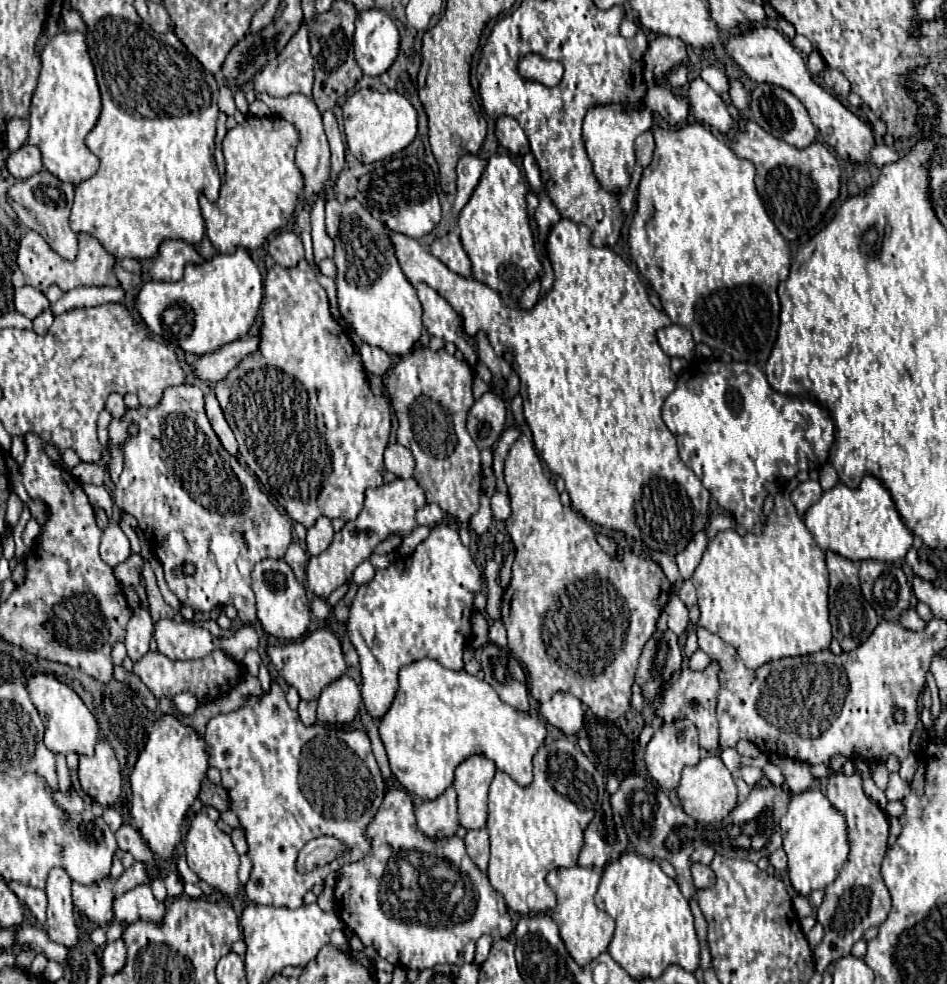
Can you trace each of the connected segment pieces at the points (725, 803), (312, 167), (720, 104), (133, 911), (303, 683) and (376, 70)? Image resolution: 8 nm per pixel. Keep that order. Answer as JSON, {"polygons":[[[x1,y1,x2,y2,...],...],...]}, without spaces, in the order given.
{"polygons":[[[709,755,701,759,695,767,685,767,681,773,681,781,677,787,677,797,681,801,683,811,689,817,695,817,697,821,711,823,711,821,721,821,727,817,727,813,737,805,737,787,733,781,731,771,723,765,721,757]],[[295,93,295,95,289,95,285,99,275,99,275,97,269,97,269,95,263,95,261,97,267,107,281,119,289,121,291,125,295,125,297,133,299,133,299,147,297,147,297,153,295,153,295,165,297,169,301,171,303,175,303,203,307,205,309,199,313,195,317,195,325,181,329,179,329,145,327,145,327,137,325,137,325,131,323,131,323,123,321,123,321,113,317,109,317,105,313,103,311,97,307,95,301,95,301,93]],[[697,77,689,83,687,99,691,105,691,113,695,115,697,121,707,123,709,127,713,127,721,133,727,133,731,129,733,117,729,115,725,101,701,77]],[[137,885,129,893,115,899,115,921,119,923,135,923,135,921,147,921,147,923,161,923,165,917,165,903,157,901,151,893,149,885]],[[317,629,311,635,299,639,299,641,291,641,283,647,271,647,269,655,273,659,273,665,277,669,279,675,283,675,283,679,295,687,301,695,301,699,311,701,311,699,319,699,319,693,335,679,339,679,345,671,347,671,347,663,343,659,341,653,341,643,339,639,327,631,327,629]],[[377,7,361,11,355,21,353,47,363,73,371,77,385,73,399,51,399,31,393,19]]]}

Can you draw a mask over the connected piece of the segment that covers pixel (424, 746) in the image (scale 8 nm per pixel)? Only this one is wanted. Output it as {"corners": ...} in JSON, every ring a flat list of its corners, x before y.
{"corners":[[419,659,411,665,403,665,399,673,399,691,389,711,379,719,379,737,385,743,391,771,397,781,421,799,437,799,451,783,455,767,471,755,487,755,495,761,497,769,505,771,517,785,531,783,531,759,547,737,545,725,529,713,519,713,505,705,495,689,467,671,451,671,439,665,435,659]]}

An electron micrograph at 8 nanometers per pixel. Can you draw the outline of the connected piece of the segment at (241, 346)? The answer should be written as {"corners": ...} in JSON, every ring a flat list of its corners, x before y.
{"corners":[[249,335,249,337,245,337,245,341,237,339,231,345,223,345,221,349,199,357,193,363,193,373,201,381,217,383,223,377,227,377,227,373,231,369,235,369,235,365,239,365,239,361,243,357,253,353,257,349,257,345,259,345,259,337,257,335]]}

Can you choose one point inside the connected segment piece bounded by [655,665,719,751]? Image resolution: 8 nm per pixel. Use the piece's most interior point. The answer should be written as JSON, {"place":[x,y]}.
{"place":[693,695]}

